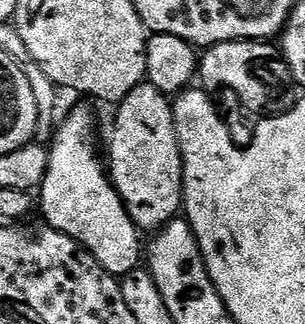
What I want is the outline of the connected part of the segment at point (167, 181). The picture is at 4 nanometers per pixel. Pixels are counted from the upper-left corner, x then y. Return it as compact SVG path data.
M150 82L139 83L115 108L116 124L112 127L112 144L106 151L106 167L112 186L124 202L132 224L144 233L155 233L181 214L184 201L184 153L182 135L178 130L178 115L172 112L173 100L163 95Z

